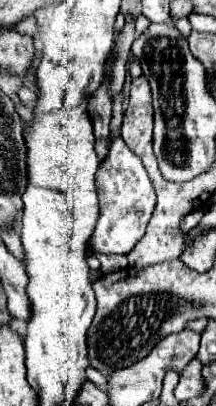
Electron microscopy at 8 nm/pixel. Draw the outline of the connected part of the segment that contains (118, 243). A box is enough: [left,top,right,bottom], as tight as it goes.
[91,130,155,254]

